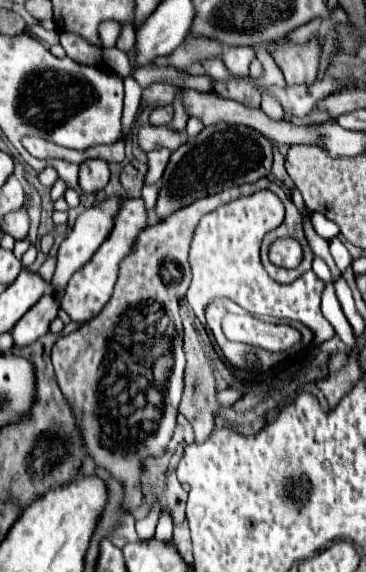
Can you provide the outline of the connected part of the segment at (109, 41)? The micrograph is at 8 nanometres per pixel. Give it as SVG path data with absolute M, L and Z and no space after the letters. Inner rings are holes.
M115 20L104 21L99 25L98 33L105 48L113 48L115 46L115 42L117 42L117 38L121 34L121 28L123 28L123 24Z

